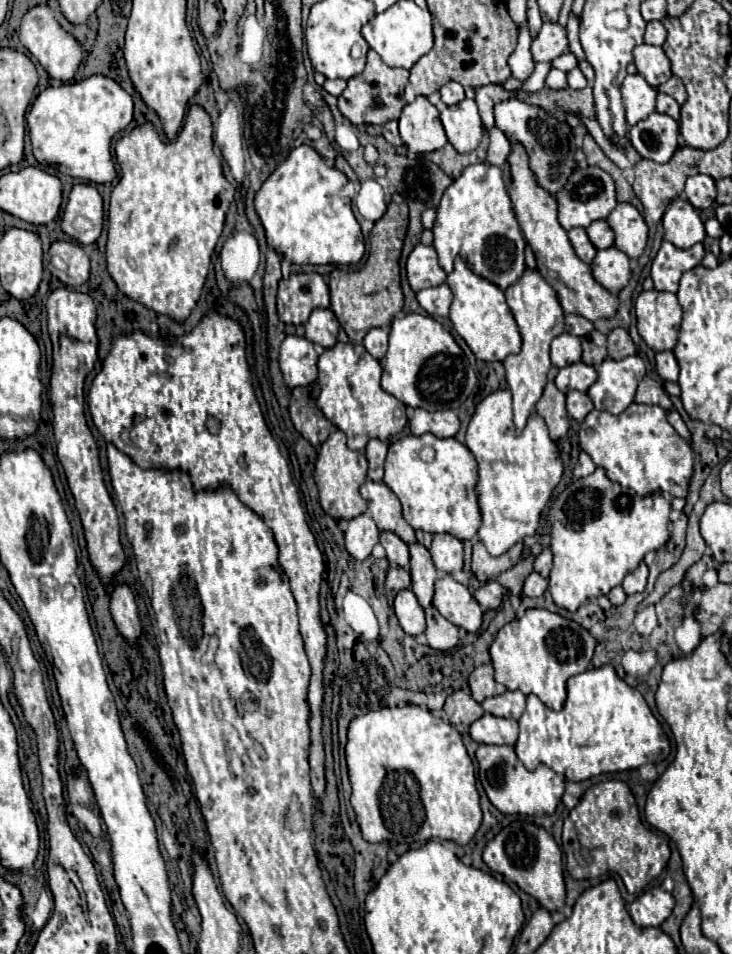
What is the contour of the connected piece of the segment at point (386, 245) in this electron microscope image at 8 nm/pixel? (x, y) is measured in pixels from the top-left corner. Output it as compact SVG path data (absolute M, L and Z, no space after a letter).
M400 194L392 196L386 214L374 224L370 232L370 256L362 270L338 270L330 274L330 310L336 314L340 326L348 334L350 342L362 342L366 330L390 326L394 314L402 310L404 296L400 288L398 258L408 228L408 206Z

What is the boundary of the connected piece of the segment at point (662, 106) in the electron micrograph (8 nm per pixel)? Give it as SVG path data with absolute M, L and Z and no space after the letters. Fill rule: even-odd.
M658 94L656 110L658 110L660 114L672 116L676 122L680 120L680 106L678 106L678 102L676 102L672 96L668 96L668 94Z

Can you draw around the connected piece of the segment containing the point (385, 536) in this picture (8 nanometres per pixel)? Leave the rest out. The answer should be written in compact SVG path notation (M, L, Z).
M382 532L380 534L380 544L386 548L386 558L392 564L398 564L402 568L408 568L410 564L410 552L408 552L408 544L404 544L396 534L392 532Z

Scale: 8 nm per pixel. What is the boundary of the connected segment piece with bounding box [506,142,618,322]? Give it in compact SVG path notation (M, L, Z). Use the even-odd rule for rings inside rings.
M514 142L510 146L508 164L510 164L510 178L506 182L506 190L512 200L516 220L520 224L520 230L522 230L528 246L532 248L532 252L536 256L538 270L540 270L542 278L554 288L564 312L580 314L580 316L588 318L590 322L596 322L600 318L612 318L618 310L618 298L614 294L610 294L606 288L602 288L594 280L590 266L584 264L576 256L576 252L566 236L566 230L560 228L560 222L556 218L556 198L538 184L532 168L530 168L528 154L522 144Z

